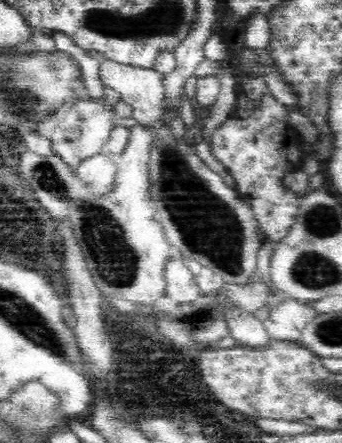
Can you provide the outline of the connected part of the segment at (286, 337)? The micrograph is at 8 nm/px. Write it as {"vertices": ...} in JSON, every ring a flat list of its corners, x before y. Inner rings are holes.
{"vertices":[[288,298,285,304,270,310,263,324,272,340,298,342,302,330,314,318,318,318,318,313,312,306]]}

